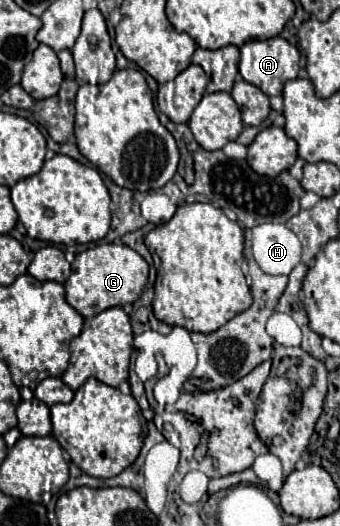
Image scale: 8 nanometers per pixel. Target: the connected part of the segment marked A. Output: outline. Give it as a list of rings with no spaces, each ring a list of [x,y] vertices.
[[[275,36],[269,40],[253,40],[241,46],[239,74],[243,76],[245,82],[261,88],[267,96],[281,96],[283,84],[287,80],[297,78],[297,72],[299,72],[299,50],[281,36]]]

